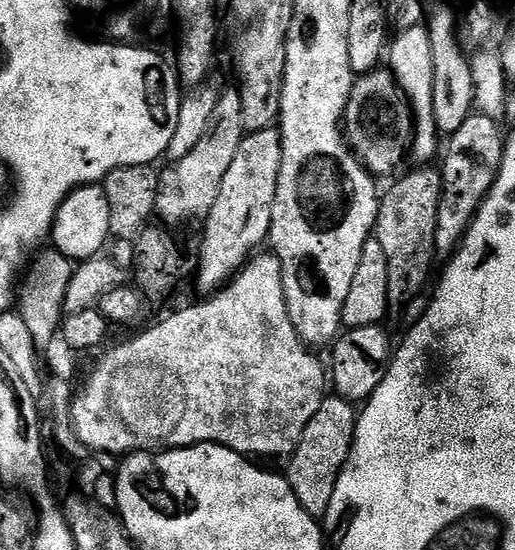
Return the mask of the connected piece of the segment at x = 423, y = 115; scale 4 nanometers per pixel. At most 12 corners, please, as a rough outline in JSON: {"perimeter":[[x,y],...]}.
{"perimeter":[[421,25],[391,40],[386,63],[408,98],[411,158],[441,150],[434,117],[434,49]]}

